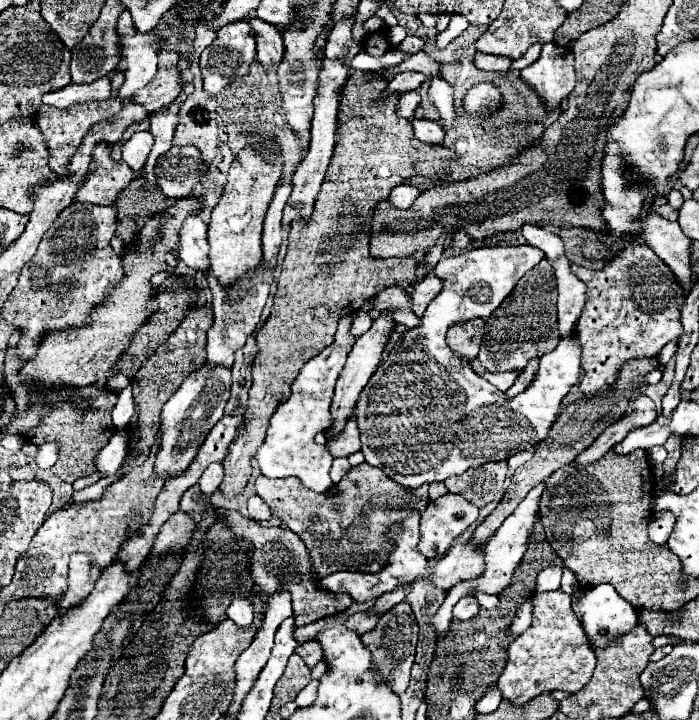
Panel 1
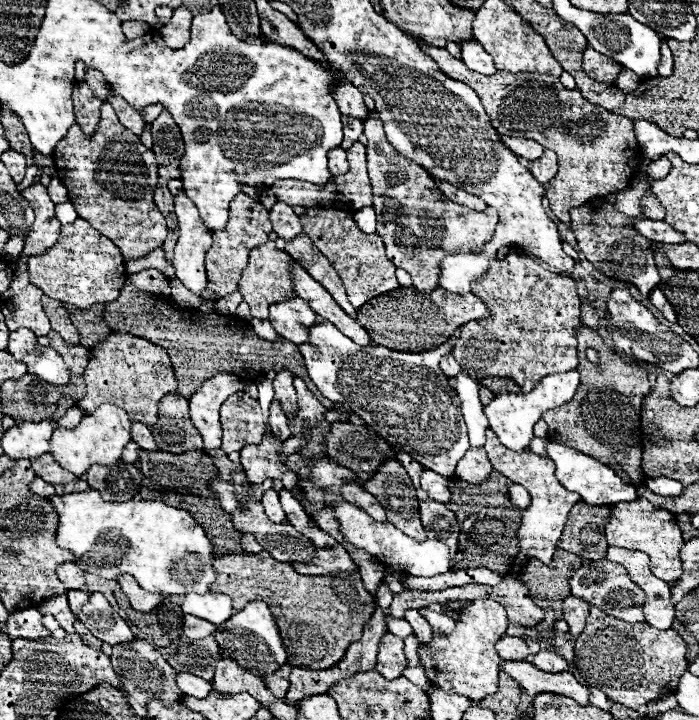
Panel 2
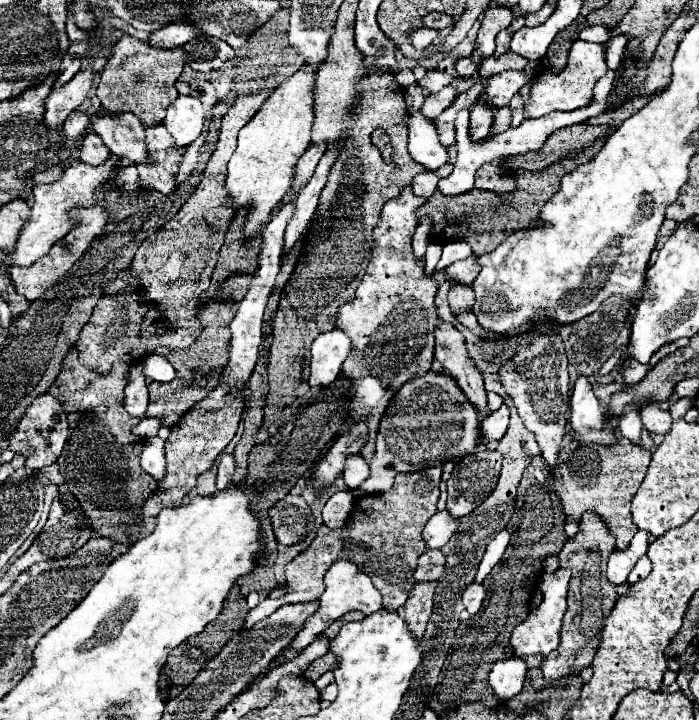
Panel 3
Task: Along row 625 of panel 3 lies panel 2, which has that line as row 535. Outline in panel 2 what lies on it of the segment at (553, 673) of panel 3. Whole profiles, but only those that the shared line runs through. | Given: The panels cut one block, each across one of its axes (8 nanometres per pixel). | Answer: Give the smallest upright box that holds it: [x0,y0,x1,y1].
[558,504,612,560]

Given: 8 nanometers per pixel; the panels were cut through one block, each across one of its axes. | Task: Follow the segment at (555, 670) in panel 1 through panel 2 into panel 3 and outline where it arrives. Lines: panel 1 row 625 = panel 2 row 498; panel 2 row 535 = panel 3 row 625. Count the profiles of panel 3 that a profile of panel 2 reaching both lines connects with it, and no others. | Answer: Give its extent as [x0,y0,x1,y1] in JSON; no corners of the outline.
[510,568,570,656]

